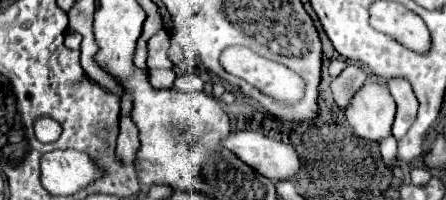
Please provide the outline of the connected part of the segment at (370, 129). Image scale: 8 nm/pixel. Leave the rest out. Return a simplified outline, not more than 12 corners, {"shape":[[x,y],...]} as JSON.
{"shape":[[380,82],[364,84],[346,108],[354,134],[390,136],[396,102]]}

